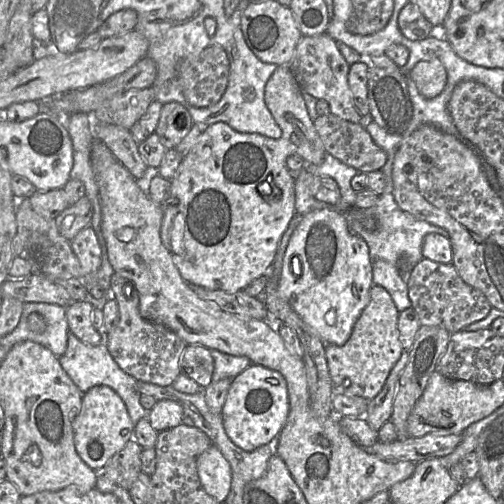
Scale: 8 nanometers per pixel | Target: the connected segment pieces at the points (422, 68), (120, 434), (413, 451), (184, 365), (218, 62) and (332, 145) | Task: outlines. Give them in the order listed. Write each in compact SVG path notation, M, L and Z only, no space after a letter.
M439 59L421 60L407 72L407 75L426 98L438 96L448 81L447 70Z
M92 387L83 394L81 410L73 422L76 452L92 470L101 470L131 440L134 427L123 400L113 389Z
M462 433L447 436L427 434L422 437L409 437L404 441L395 440L390 443L378 440L374 445L362 448L389 462L419 463L451 454L461 441Z
M187 345L180 358L180 371L202 388L207 388L212 382L214 371L214 360L210 350L201 345Z
M218 45L202 50L198 55L189 55L177 64L177 81L189 104L206 108L216 104L223 96L229 78L230 63L226 51Z
M332 113L318 115L314 124L328 154L362 173L381 170L386 161L386 152L374 141L363 123L354 123Z

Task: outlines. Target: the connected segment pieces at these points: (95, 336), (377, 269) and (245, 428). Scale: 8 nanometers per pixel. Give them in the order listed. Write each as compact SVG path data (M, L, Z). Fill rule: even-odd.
M74 301L66 308L69 330L82 342L96 346L103 342L103 334L92 324L94 307L87 301Z
M378 259L373 262L373 284L385 288L399 312L412 306L406 278L396 265Z
M251 365L232 381L221 415L231 441L242 450L252 452L279 437L289 411L287 382L283 375L261 365Z

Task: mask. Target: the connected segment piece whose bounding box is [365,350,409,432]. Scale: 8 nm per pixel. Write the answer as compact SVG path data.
M404 350L400 359L391 370L382 390L375 398L368 402L365 419L376 432L378 432L385 422L390 421L399 380L408 360L409 351Z

